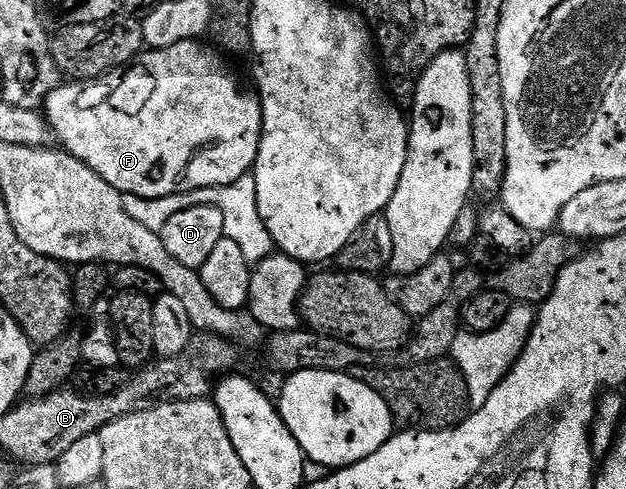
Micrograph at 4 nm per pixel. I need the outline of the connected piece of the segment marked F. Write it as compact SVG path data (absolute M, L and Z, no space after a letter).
M193 40L179 42L165 50L149 49L147 52L141 53L140 57L127 68L112 70L108 74L103 74L101 78L65 81L54 92L50 92L50 96L44 101L42 107L46 121L52 127L55 141L69 154L82 160L82 164L94 168L94 172L98 172L98 176L102 176L102 180L106 180L106 184L110 184L123 195L133 194L143 198L161 198L171 194L188 194L192 190L225 186L238 180L243 174L249 173L256 165L256 157L260 151L260 137L264 131L264 113L260 107L260 99L251 89L249 89L250 91L243 90L239 80L228 71L227 64L223 62L225 59L211 45L208 47L203 46L204 44L203 41Z

